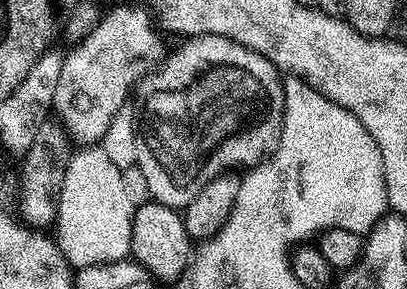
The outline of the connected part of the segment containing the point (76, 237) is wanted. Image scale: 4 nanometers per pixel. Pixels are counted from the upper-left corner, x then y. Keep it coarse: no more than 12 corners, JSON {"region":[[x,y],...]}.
{"region":[[103,146],[63,168],[53,236],[72,269],[131,250],[133,203]]}

